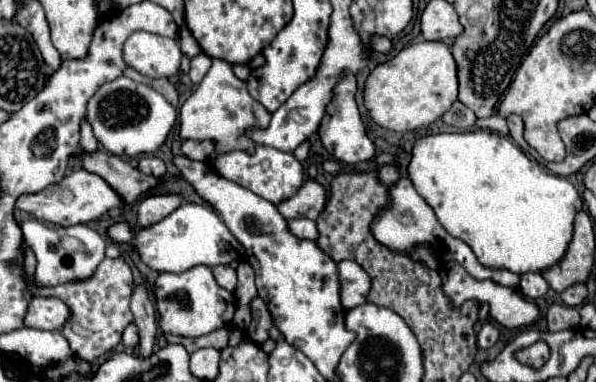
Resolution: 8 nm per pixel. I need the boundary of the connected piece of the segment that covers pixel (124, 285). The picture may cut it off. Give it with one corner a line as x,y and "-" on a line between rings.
27,248
27,252
25,252
27,288
33,296
55,296
69,306
71,316
65,322
65,326
61,328
61,334
67,338
71,350
79,358
89,360
89,362
111,352
121,342
121,334
127,328
127,324
133,322
133,314
129,310
129,300
131,300
131,292
133,292
133,274
131,274
129,264
123,260
123,256
119,256
115,260
105,258
97,266
93,276
89,276
85,280
77,280
77,282
59,284
55,288
35,284
35,266
37,266
35,254
31,248

